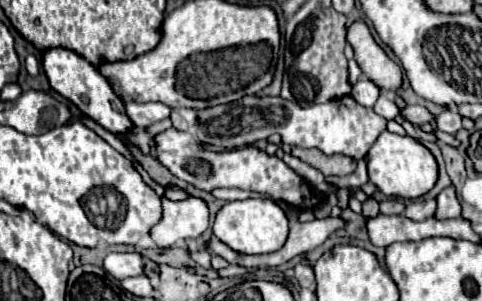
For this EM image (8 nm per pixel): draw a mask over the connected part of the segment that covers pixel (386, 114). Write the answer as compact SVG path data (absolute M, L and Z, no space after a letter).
M382 95L378 101L376 101L376 105L374 105L374 111L376 111L378 115L382 115L384 119L396 119L396 117L400 115L398 107L394 105L394 101L386 99L384 95Z

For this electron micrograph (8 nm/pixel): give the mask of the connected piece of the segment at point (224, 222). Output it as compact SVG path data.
M256 197L246 201L230 201L226 203L214 219L214 235L224 241L228 247L232 247L238 253L246 255L258 255L258 253L272 253L284 245L288 239L288 219L284 209L268 199L268 197Z

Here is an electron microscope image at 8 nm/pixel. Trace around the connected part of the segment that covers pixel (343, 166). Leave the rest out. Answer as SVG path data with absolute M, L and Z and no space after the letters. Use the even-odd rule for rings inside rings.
M292 147L292 155L310 163L318 171L322 171L326 177L336 175L344 177L356 169L356 159L346 157L346 155L324 155L320 149L302 149L302 147Z

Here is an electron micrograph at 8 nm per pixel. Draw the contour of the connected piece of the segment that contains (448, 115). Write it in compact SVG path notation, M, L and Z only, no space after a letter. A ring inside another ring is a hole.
M444 111L444 113L440 113L436 117L436 123L438 123L440 131L450 133L450 135L456 135L462 129L462 117L456 111Z

